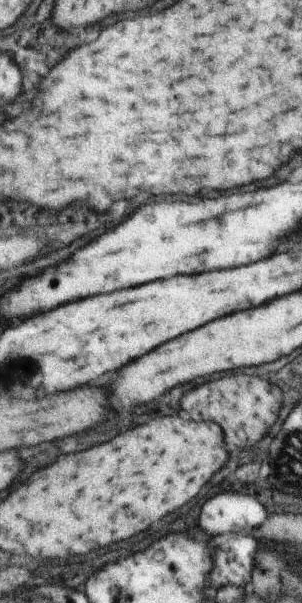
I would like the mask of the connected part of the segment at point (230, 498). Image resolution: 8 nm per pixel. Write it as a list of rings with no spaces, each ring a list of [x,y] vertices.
[[[237,491],[219,493],[209,499],[201,513],[201,529],[209,537],[229,531],[244,531],[248,534],[261,527],[269,519],[265,505],[253,495]]]

